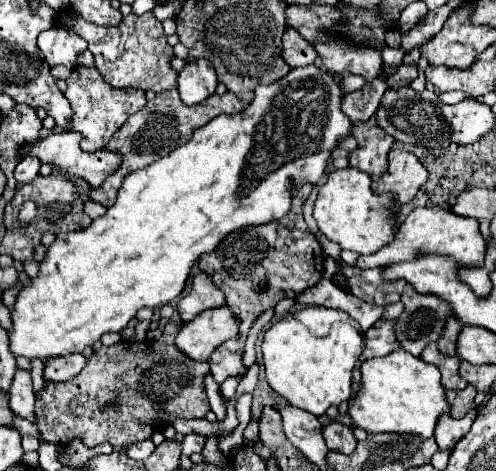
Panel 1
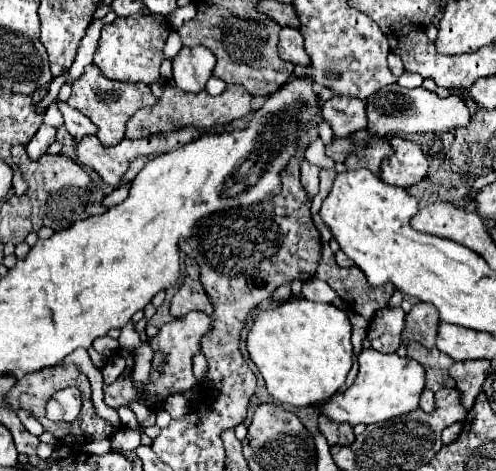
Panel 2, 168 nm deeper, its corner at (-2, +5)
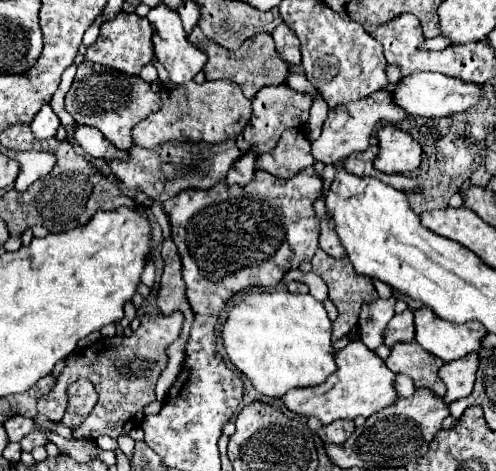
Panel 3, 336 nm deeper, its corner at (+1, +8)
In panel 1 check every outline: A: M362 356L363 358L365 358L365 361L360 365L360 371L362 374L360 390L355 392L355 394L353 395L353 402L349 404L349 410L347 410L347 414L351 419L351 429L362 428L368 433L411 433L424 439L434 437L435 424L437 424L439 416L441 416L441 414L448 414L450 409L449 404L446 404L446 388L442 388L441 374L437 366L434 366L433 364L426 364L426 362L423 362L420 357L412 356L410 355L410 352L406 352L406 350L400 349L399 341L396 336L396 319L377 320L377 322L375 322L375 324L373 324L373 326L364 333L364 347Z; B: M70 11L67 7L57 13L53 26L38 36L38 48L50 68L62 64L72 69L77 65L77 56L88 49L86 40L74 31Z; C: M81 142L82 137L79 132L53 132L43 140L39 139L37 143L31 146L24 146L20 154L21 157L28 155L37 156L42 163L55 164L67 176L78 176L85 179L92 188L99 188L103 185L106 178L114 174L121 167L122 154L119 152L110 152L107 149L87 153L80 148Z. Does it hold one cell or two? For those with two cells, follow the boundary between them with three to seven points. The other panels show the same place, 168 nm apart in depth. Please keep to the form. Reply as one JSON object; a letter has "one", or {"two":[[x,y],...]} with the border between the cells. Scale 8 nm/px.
{"A":{"two":[[399,349],[397,348],[384,356],[365,359]]},"B":"one","C":"one"}

